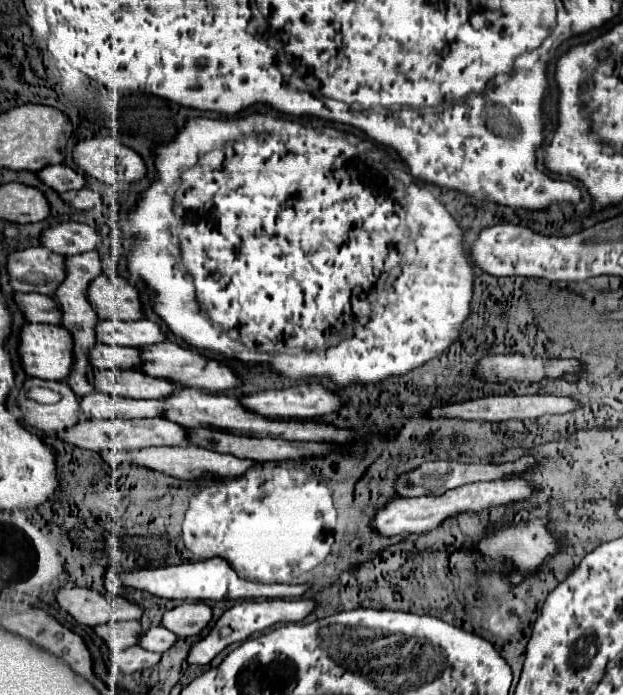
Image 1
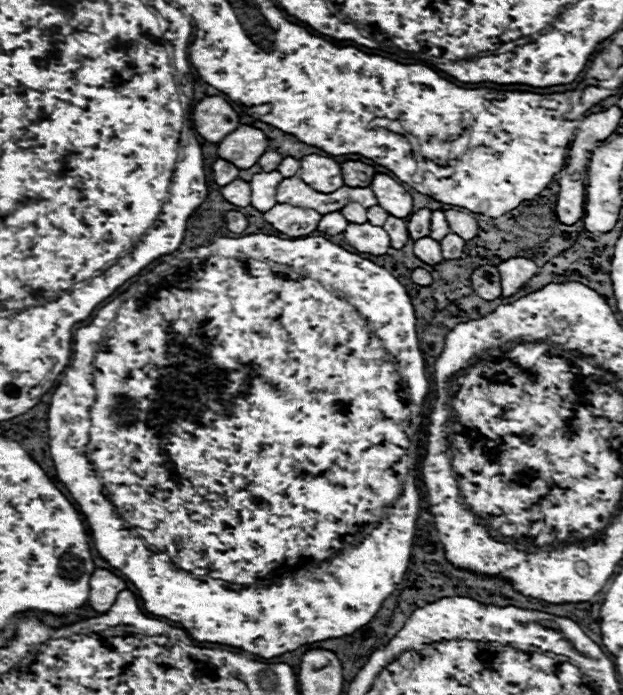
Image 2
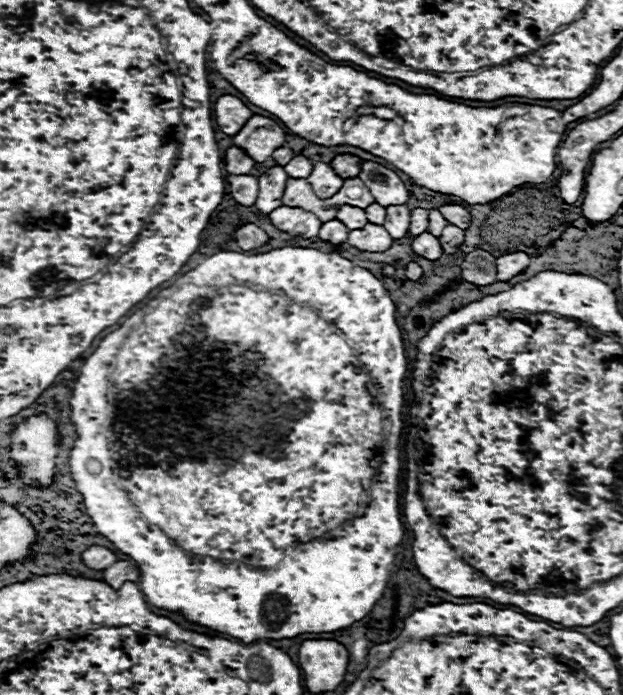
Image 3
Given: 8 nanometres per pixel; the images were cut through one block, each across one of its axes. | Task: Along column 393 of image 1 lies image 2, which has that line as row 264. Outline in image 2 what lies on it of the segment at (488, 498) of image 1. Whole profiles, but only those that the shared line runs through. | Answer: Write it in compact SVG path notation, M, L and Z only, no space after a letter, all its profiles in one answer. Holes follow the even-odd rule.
M510 258L498 266L500 272L500 284L502 284L502 296L516 294L534 274L540 272L540 268L528 260L528 258Z

